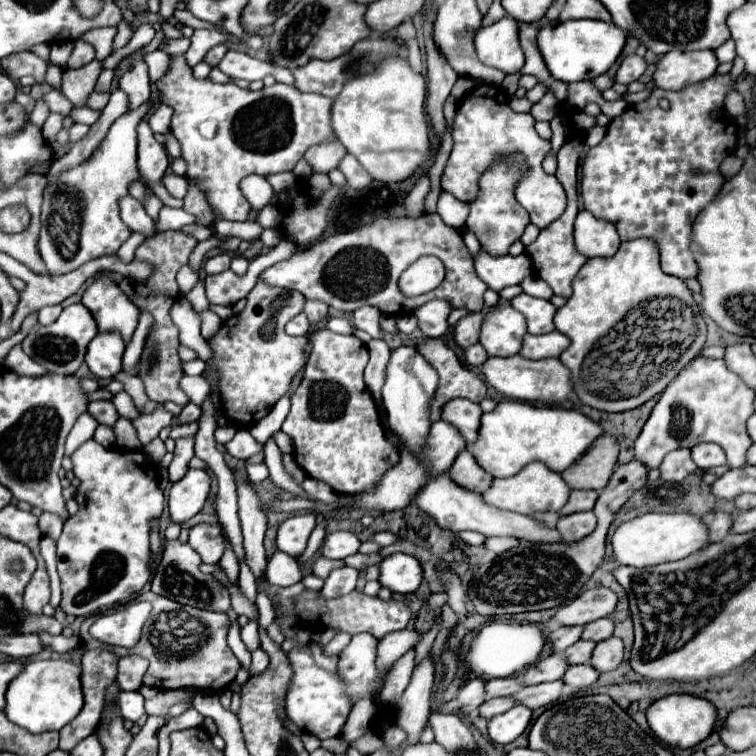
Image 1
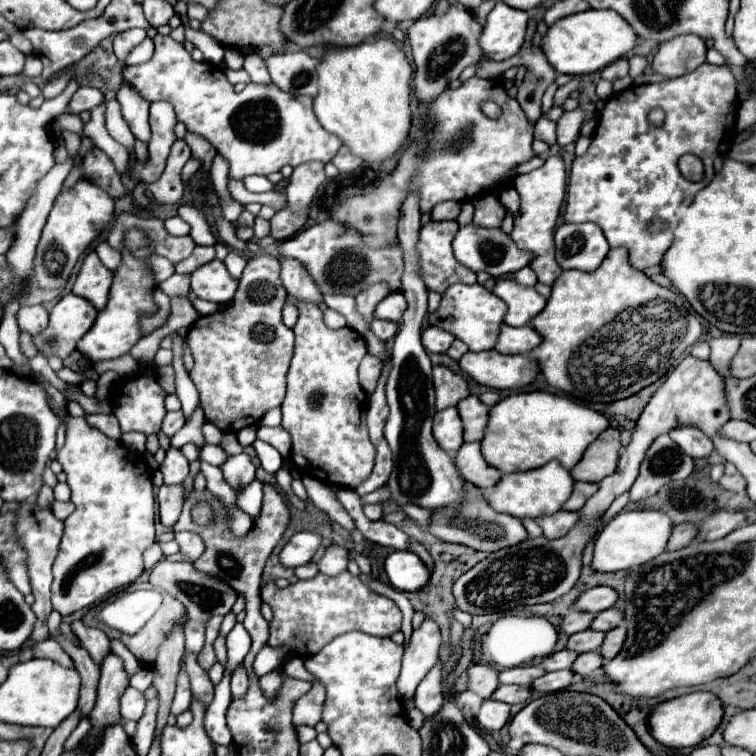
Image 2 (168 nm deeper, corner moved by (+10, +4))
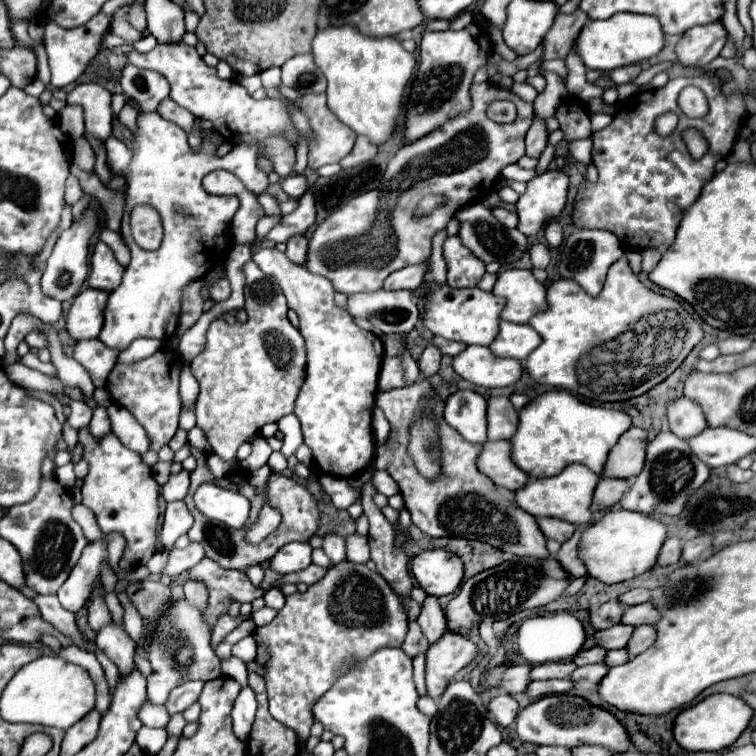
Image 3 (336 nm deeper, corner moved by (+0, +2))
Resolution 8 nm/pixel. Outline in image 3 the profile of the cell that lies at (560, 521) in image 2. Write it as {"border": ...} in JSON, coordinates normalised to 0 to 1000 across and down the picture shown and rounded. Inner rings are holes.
{"border":[[[710,685],[710,693],[713,693],[721,712],[729,712],[729,714],[737,714],[737,717],[753,714],[761,704],[758,693],[750,693],[750,690],[737,688],[737,685]]]}

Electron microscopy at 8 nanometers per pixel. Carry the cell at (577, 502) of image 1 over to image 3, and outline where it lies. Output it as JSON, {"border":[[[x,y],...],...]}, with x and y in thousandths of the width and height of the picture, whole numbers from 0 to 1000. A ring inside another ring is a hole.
{"border":[[[795,632],[792,640],[790,640],[790,648],[787,648],[787,656],[784,656],[784,667],[782,667],[784,680],[798,677],[798,675],[819,667],[819,661],[829,651],[829,646],[832,646],[832,635]]]}

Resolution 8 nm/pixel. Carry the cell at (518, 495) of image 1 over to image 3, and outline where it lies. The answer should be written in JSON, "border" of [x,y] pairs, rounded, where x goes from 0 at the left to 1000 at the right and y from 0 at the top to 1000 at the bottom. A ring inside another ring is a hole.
{"border":[[[755,614],[731,632],[702,632],[689,648],[681,651],[684,667],[694,677],[702,677],[708,685],[729,683],[729,685],[739,685],[739,688],[747,688],[747,690],[755,690],[763,696],[776,693],[779,688],[784,688],[782,661],[784,661],[790,638],[792,638],[792,630],[787,630],[771,614]]]}

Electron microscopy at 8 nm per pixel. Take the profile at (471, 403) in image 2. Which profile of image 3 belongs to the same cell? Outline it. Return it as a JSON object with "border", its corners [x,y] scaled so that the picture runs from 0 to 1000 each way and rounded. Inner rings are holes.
{"border":[[[668,524],[649,526],[644,540],[647,558],[647,582],[673,582],[684,571],[687,545],[679,540],[676,529]]]}

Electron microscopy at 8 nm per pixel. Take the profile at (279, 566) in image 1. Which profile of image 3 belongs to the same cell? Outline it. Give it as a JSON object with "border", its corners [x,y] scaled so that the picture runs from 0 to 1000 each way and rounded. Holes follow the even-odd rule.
{"border":[[[462,741],[438,746],[430,762],[409,775],[403,786],[382,788],[358,825],[335,836],[337,849],[351,852],[356,862],[348,897],[358,947],[390,966],[398,984],[403,984],[414,960],[414,931],[472,876],[501,857],[528,857],[536,839],[538,810],[507,762]]]}

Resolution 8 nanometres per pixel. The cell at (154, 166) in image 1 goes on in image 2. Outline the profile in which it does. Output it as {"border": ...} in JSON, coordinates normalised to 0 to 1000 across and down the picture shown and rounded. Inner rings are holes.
{"border":[[[160,114],[155,122],[155,132],[160,138],[160,151],[171,167],[171,172],[176,175],[176,180],[181,185],[187,185],[189,190],[197,188],[200,183],[200,172],[197,172],[197,135],[187,130],[187,124],[181,124],[181,119],[176,119],[173,114]]]}

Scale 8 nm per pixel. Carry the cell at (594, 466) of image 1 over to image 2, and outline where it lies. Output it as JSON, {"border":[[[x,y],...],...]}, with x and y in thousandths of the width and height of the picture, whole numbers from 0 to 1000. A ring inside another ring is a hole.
{"border":[[[806,563],[798,569],[787,585],[779,587],[771,606],[758,616],[755,630],[769,638],[795,638],[800,630],[811,627],[819,606],[819,571]]]}

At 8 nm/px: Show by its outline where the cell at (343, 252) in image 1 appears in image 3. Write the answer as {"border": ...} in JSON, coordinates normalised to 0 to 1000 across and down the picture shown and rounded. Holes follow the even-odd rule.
{"border":[[[604,312],[589,317],[589,344],[591,344],[591,376],[599,381],[623,381],[631,378],[642,362],[642,349],[620,328],[610,323]]]}

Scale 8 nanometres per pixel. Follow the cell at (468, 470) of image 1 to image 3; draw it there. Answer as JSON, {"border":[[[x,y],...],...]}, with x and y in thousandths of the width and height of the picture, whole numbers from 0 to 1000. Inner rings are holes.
{"border":[[[673,582],[642,585],[631,614],[642,630],[647,630],[649,635],[655,635],[655,640],[673,646],[673,648],[687,648],[700,635],[700,630],[687,616],[681,616],[681,611],[676,606]]]}

